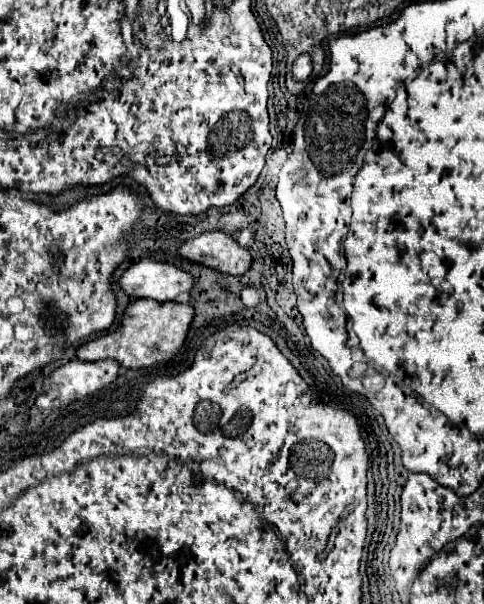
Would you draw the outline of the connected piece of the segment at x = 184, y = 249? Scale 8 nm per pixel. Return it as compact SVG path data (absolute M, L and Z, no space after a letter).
M220 230L204 232L192 240L186 240L178 248L178 256L230 276L242 276L252 264L250 252Z

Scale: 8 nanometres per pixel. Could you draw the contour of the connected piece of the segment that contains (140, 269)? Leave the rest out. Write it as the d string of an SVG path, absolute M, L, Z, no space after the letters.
M140 260L126 268L126 272L122 272L118 286L130 300L152 298L158 302L166 302L174 300L182 292L188 292L194 282L188 272L172 264Z

